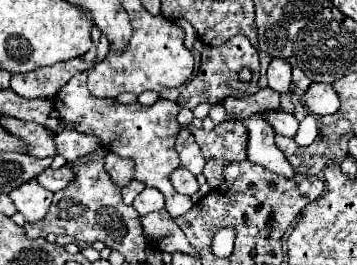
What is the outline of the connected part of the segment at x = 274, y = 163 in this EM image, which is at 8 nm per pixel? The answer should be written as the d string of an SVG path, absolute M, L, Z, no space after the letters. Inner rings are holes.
M279 109L273 111L263 111L263 113L255 113L247 119L243 119L245 127L247 127L247 159L267 167L273 173L285 175L285 177L293 177L295 171L291 167L291 163L285 159L283 151L277 147L275 143L275 135L273 127L269 125L269 121L265 119L265 115L269 113L277 113Z

